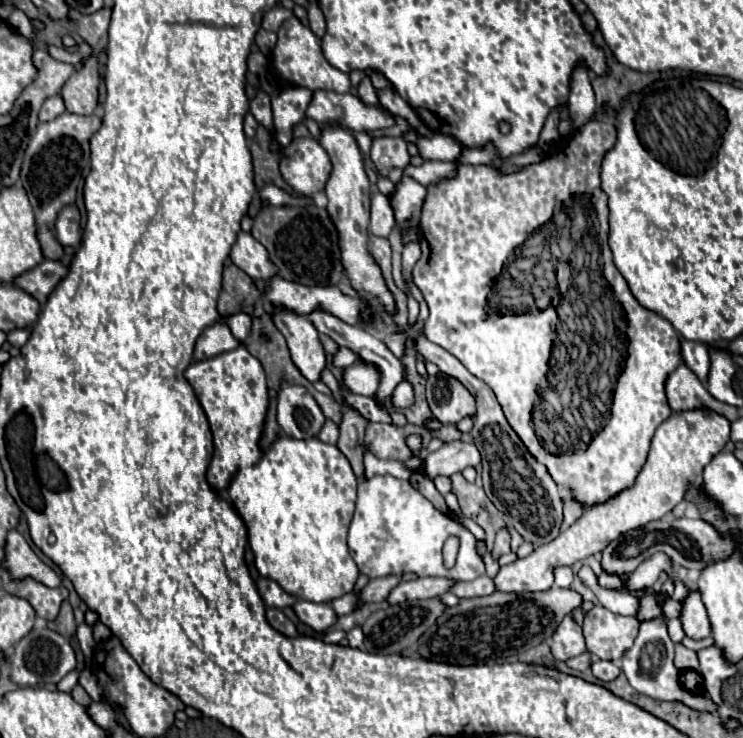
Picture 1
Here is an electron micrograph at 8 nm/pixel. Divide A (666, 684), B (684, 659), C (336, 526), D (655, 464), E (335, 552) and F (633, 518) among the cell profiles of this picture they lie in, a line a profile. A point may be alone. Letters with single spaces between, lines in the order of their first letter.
A
B
C E
D F

